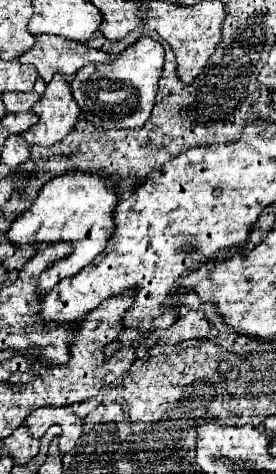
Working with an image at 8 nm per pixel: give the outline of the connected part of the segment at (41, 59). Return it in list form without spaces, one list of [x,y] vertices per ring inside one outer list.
[[[36,35],[36,43],[28,53],[20,55],[20,63],[32,63],[38,75],[48,83],[52,75],[60,73],[74,77],[76,71],[86,65],[88,47],[78,41],[68,41],[58,35]]]

